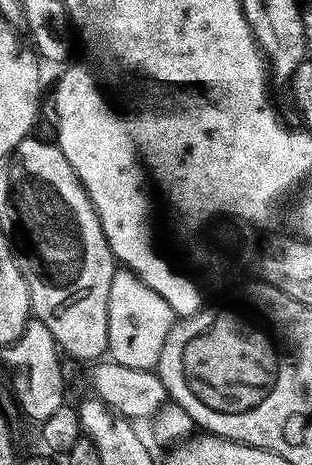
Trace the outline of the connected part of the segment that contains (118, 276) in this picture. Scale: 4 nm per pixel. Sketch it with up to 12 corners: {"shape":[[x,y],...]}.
{"shape":[[128,267],[109,285],[107,350],[158,364],[177,310]]}

